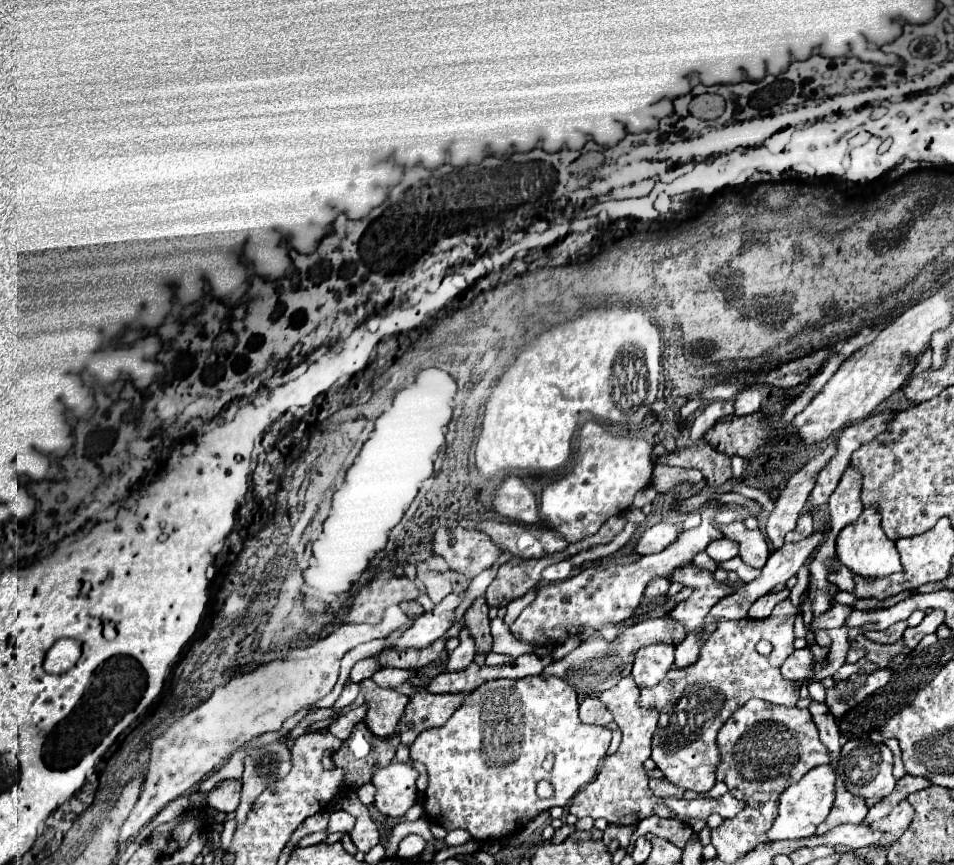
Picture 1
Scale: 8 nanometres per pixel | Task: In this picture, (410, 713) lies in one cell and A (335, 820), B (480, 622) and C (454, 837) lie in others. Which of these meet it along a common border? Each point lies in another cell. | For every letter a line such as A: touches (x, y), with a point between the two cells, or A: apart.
A: apart
B: apart
C: apart

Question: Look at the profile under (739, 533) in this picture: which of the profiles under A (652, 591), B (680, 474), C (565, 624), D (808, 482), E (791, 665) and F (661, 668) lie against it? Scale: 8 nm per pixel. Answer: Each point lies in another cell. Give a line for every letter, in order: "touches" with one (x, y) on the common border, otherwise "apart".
A: apart
B: apart
C: touches (725, 523)
D: touches (767, 541)
E: apart
F: apart

